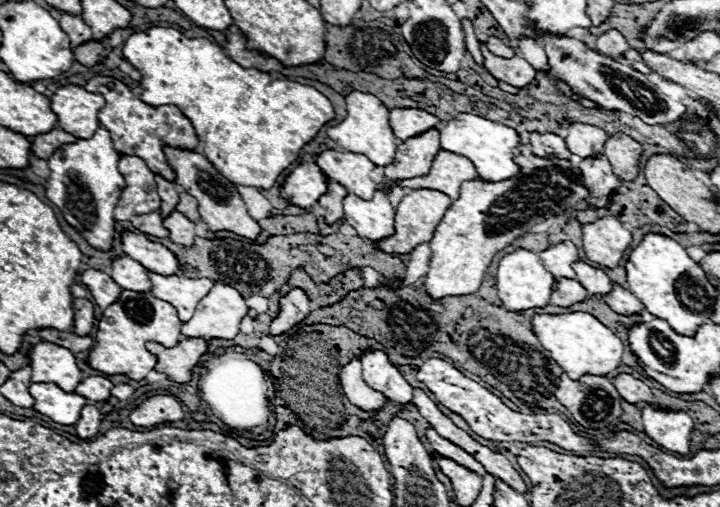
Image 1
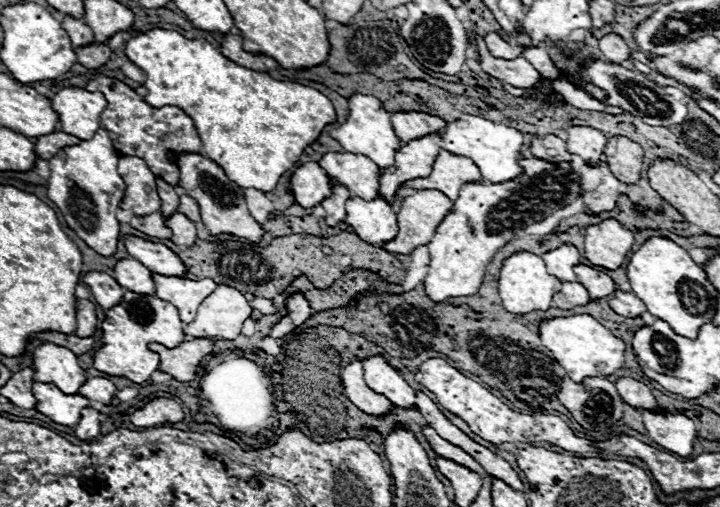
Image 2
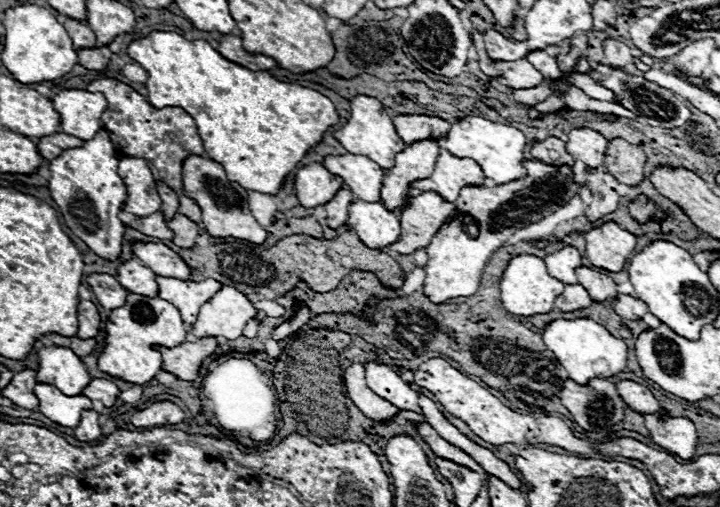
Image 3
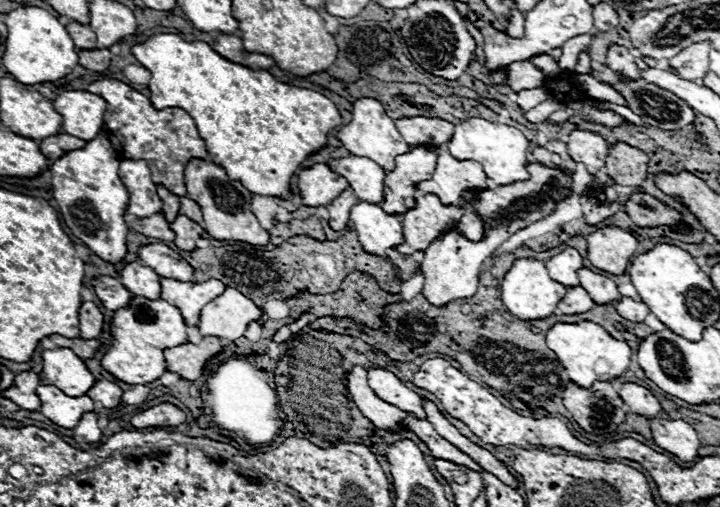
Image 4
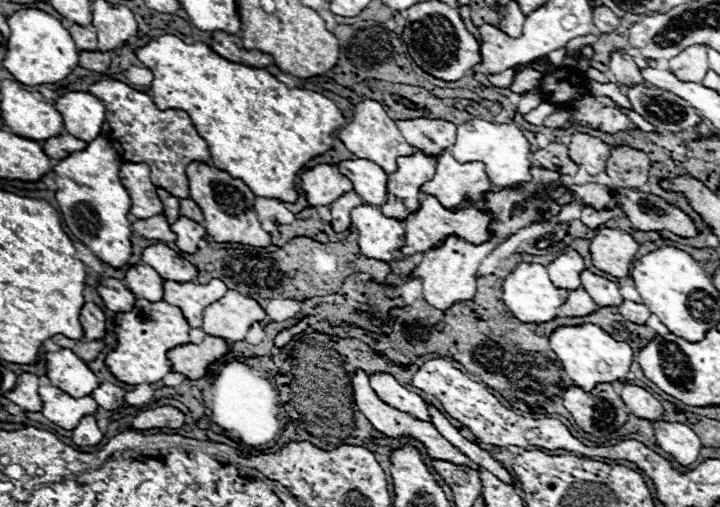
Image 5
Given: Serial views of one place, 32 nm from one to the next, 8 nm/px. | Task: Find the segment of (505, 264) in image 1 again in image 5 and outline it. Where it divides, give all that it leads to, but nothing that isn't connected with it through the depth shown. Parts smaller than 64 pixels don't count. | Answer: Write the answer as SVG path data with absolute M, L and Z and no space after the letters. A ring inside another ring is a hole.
M520 262L514 272L510 272L502 282L502 300L508 310L522 322L548 322L556 316L556 310L564 304L568 292L564 288L556 288L548 276L546 266Z

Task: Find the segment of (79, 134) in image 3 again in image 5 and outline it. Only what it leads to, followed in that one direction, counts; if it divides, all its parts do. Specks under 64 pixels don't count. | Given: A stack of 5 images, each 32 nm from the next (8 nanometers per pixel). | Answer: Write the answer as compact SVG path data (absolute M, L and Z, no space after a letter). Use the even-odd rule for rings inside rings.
M68 92L62 94L54 108L62 114L64 130L84 142L94 140L102 132L106 106L100 98L90 92Z

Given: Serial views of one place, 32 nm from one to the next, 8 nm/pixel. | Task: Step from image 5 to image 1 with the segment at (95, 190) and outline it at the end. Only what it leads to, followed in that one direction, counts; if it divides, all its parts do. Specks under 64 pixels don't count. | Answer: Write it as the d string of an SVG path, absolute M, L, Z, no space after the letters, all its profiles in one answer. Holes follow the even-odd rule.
M98 128L92 138L78 138L72 144L62 144L58 148L62 158L50 158L50 176L46 182L46 198L60 208L68 224L80 228L82 236L94 246L108 250L114 238L114 208L126 186L122 174L118 172L120 154L112 146L110 132Z

